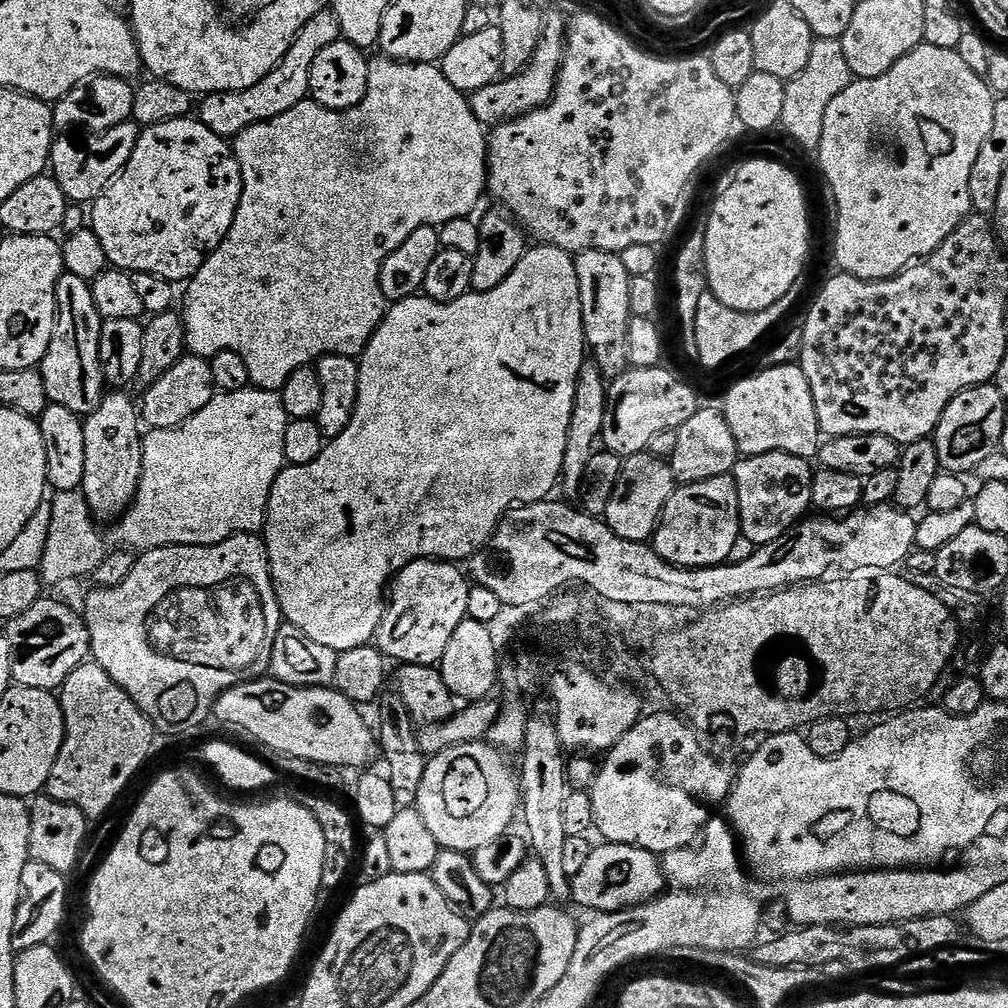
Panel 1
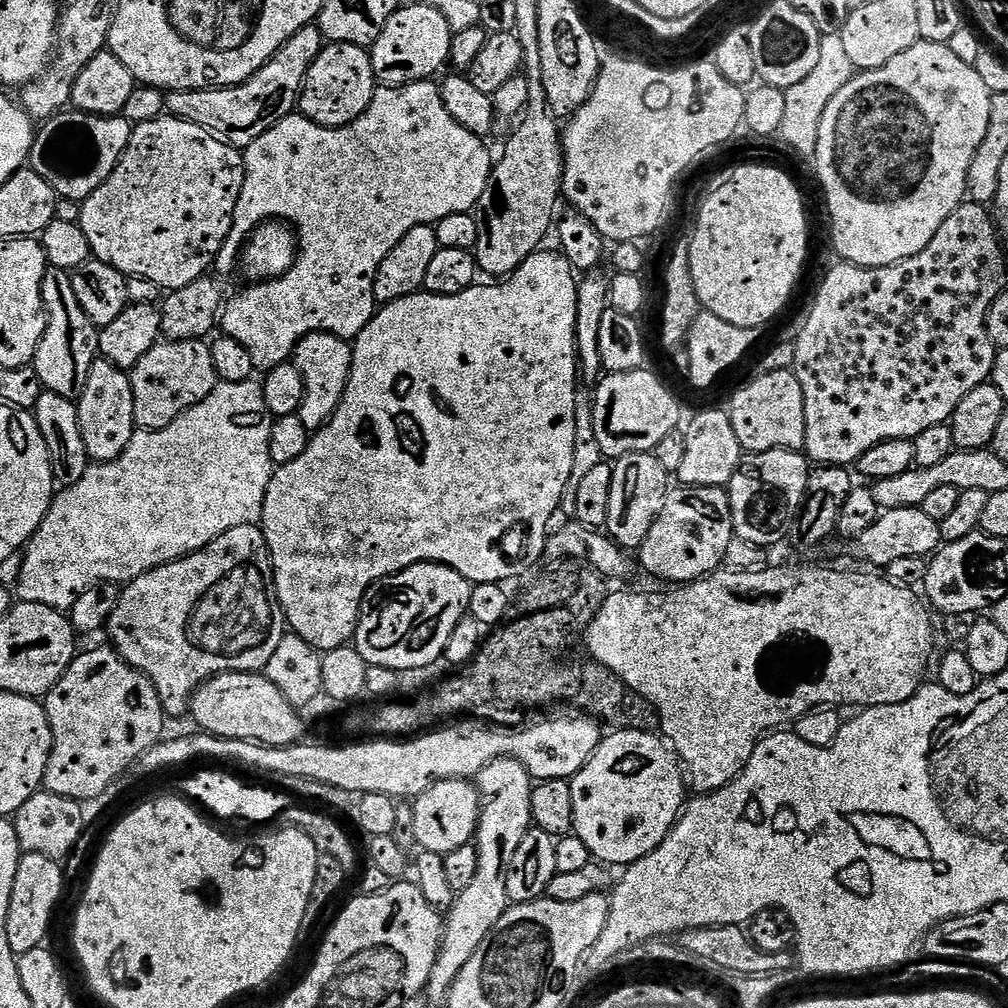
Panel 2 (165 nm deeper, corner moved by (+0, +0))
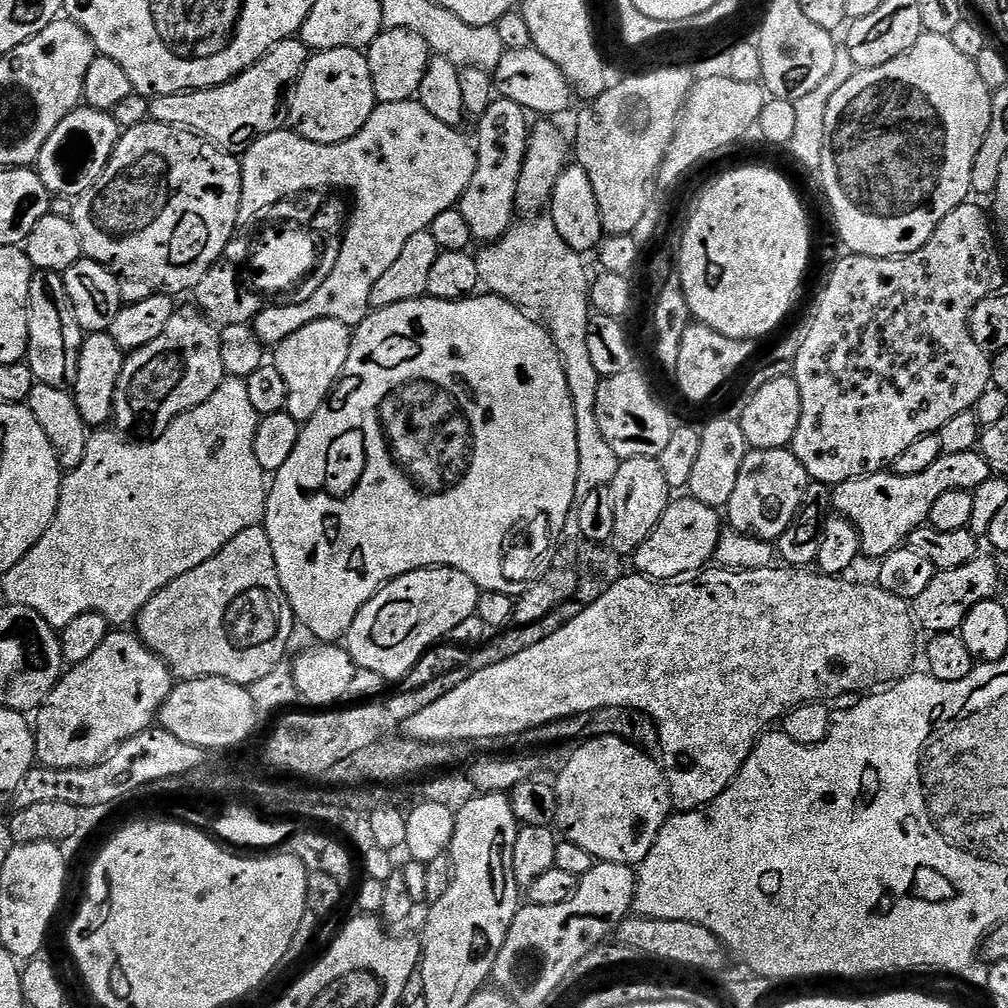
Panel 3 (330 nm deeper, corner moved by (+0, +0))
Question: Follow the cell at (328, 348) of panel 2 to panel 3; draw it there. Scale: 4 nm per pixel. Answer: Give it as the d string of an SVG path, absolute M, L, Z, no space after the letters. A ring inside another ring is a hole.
M319 320L310 322L310 326L302 326L302 330L294 330L290 338L275 345L274 363L278 374L282 374L286 382L286 410L290 418L294 418L301 426L318 414L344 375L346 358L350 358L352 333L353 329L349 325L337 320Z

